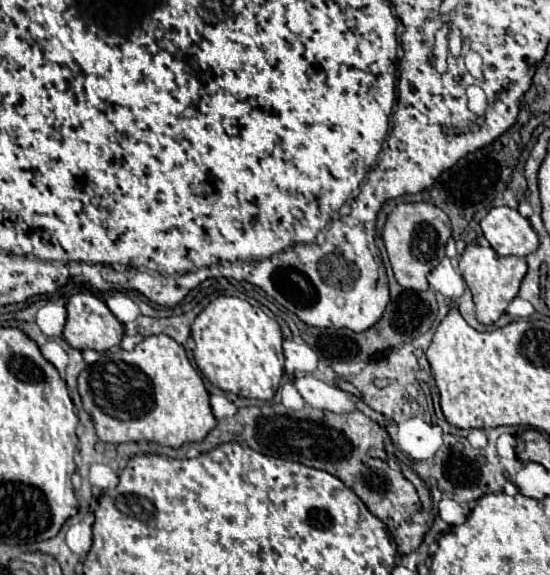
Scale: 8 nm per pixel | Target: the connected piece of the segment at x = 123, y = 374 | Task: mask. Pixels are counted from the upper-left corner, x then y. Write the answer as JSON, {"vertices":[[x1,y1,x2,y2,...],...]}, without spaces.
{"vertices":[[168,335,144,337,132,351,104,353,104,357,98,363,86,367,80,373,78,389,82,405,96,427,96,435,106,443,148,441,178,449,184,443,202,441,208,435,208,431,214,429,218,423,208,401,208,391,198,371,190,365,184,347]]}

